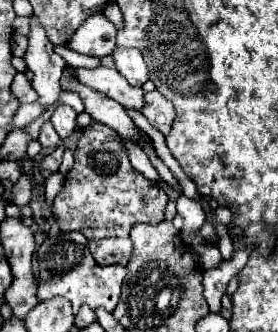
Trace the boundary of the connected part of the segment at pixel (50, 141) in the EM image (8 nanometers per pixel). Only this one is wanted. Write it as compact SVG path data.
M46 121L44 125L42 125L42 129L40 129L40 135L38 135L38 141L42 143L42 147L58 147L58 143L60 143L60 137L58 137L58 133L54 131L54 127L52 127L52 123L50 121Z

